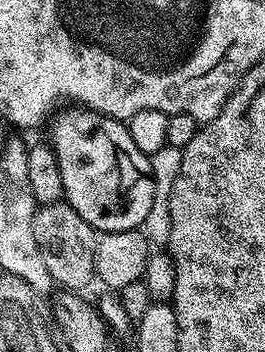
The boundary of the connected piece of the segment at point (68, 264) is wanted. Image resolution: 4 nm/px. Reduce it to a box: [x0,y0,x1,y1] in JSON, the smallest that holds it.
[33,201,98,292]

